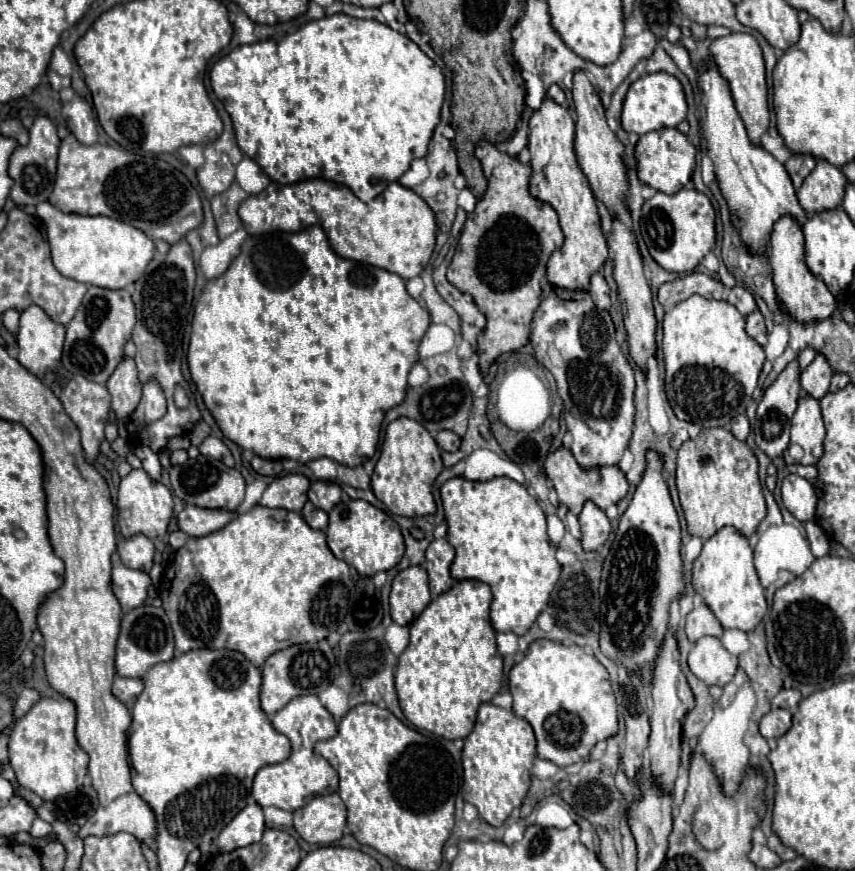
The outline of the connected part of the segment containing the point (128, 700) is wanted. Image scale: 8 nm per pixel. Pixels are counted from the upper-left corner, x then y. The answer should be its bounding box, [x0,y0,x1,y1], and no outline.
[113,676,143,708]

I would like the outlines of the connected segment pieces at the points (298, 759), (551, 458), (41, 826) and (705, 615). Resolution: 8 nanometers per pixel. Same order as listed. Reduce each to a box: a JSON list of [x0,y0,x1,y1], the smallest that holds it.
[[253,694,339,812],[545,448,627,514],[30,816,53,838],[685,604,721,644]]

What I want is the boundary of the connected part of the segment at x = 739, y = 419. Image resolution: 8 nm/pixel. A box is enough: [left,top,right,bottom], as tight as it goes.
[729,414,749,440]

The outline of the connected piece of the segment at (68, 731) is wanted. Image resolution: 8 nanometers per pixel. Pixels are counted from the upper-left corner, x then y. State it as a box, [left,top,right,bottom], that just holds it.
[9,698,89,800]

